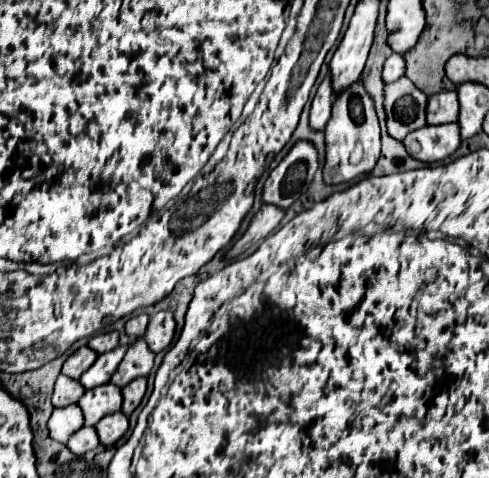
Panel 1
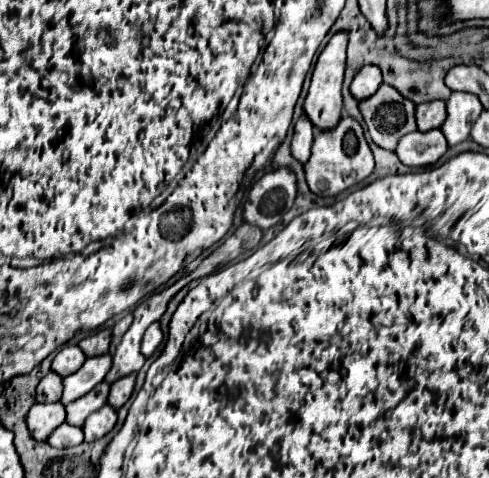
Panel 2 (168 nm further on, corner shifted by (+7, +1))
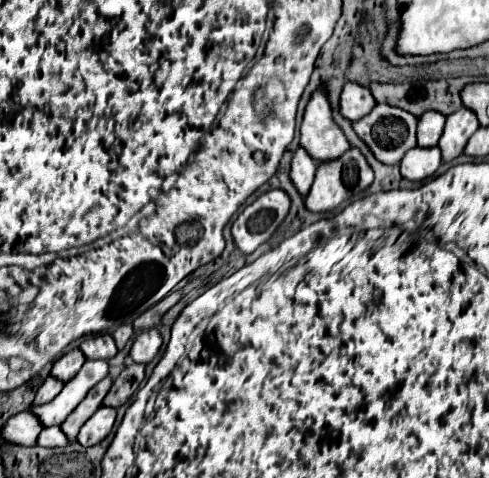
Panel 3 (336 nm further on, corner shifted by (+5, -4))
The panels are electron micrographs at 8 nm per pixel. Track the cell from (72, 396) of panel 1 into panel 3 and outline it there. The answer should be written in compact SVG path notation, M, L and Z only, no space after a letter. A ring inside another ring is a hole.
M48 376L48 378L44 380L44 384L38 388L34 404L46 404L46 402L54 400L54 398L60 394L62 386L64 386L64 382L60 382L60 380L54 378L54 376Z

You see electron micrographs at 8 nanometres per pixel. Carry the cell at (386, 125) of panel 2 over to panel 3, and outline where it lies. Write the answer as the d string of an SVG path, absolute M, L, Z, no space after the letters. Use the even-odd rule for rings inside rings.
M376 104L372 112L362 120L358 120L352 128L358 134L358 138L366 142L366 146L372 150L378 162L394 166L394 164L400 164L402 156L416 146L416 124L418 124L418 118L414 114L388 104Z

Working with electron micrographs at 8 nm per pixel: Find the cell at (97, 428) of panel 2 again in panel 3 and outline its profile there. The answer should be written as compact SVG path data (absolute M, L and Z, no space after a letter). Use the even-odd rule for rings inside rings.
M100 406L86 420L86 424L82 426L82 430L78 432L78 442L82 446L94 446L94 444L102 442L110 434L110 430L114 426L114 420L116 420L116 410L108 408L108 406Z

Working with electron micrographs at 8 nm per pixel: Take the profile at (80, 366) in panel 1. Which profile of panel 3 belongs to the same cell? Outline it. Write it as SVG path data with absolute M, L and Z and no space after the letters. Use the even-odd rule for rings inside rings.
M74 348L74 350L66 352L62 358L58 358L58 360L54 362L54 366L52 366L52 376L58 378L58 380L62 380L62 382L68 382L70 378L74 378L74 376L78 374L78 370L82 368L84 362L86 362L84 354L82 354L78 348Z

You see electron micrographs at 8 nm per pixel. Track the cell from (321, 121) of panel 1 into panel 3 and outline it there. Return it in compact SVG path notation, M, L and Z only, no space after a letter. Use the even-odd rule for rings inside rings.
M298 148L294 158L292 158L292 170L290 170L290 180L294 182L296 190L306 196L310 192L312 180L316 174L316 162L302 150Z

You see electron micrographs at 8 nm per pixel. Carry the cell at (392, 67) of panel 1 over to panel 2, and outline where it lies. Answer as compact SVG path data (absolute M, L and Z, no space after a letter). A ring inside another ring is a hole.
M366 65L366 67L362 67L356 73L356 77L352 81L352 95L358 101L362 101L362 99L374 95L376 89L380 87L380 83L382 83L382 71L380 71L380 67Z

